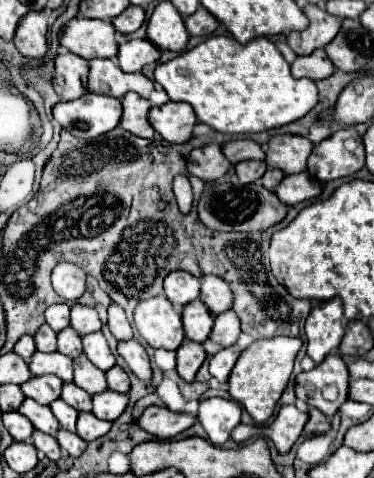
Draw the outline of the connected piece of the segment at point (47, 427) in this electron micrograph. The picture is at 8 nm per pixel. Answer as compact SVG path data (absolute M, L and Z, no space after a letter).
M25 398L25 402L21 404L19 412L23 416L27 416L37 430L41 430L45 434L51 434L51 436L57 434L59 422L55 420L55 416L53 416L53 412L51 412L49 406L43 406L43 404L39 404L39 402L31 400L31 398Z

